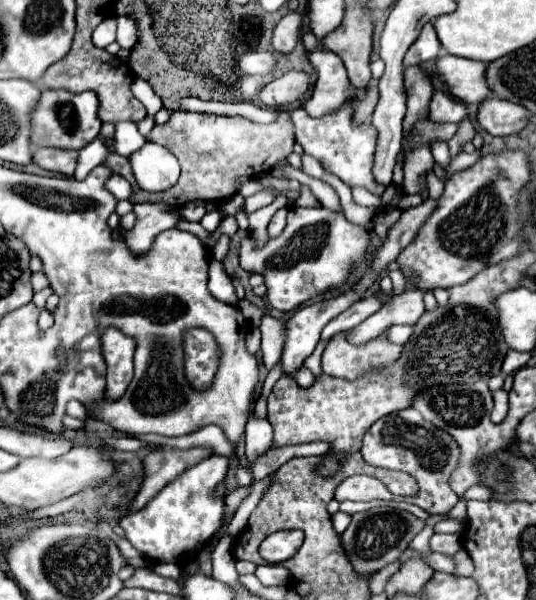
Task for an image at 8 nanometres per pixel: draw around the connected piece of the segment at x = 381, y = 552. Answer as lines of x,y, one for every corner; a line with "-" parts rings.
373,507
363,513
355,513
347,531
343,533
343,547
349,553
349,559
357,573
371,575
377,573
387,563
401,557
401,553
407,549
409,541
425,527
421,519
407,511
389,511
383,507

